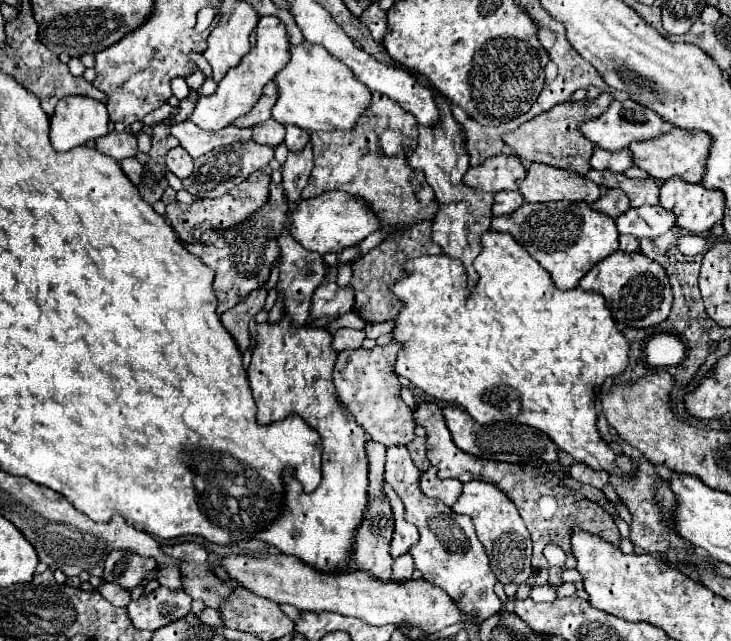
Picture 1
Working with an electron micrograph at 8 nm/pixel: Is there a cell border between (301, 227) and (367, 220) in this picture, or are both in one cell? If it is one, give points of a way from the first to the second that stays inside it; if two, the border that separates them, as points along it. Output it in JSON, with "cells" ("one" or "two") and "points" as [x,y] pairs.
{"cells":"one","points":[[332,219]]}

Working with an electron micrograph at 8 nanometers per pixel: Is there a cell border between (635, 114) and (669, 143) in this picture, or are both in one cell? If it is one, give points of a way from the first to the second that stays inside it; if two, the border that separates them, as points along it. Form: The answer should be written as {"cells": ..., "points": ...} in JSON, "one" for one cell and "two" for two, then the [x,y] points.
{"cells":"two","points":[[629,149],[631,143],[658,139],[658,136],[665,135],[674,127]]}

